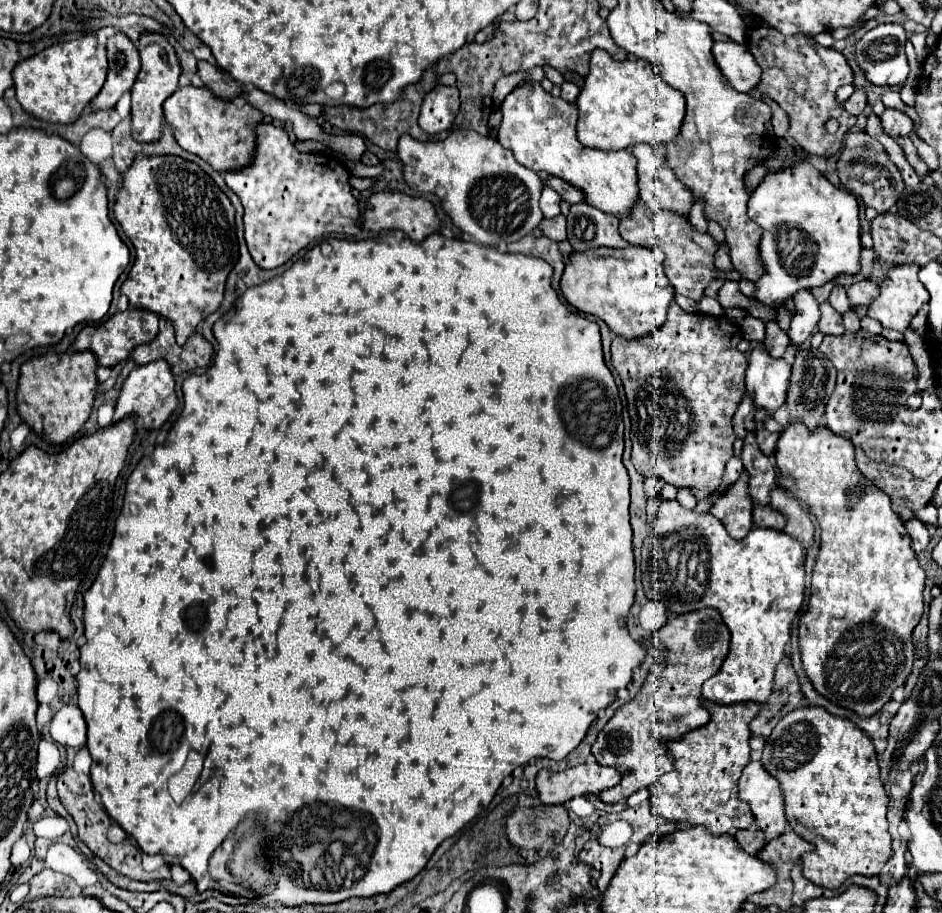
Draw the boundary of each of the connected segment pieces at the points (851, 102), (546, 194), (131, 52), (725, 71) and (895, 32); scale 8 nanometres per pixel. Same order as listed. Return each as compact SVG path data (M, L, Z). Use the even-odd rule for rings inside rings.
M854 91L852 97L844 103L844 109L852 115L860 115L864 111L864 107L866 107L866 95L862 91Z
M544 187L542 197L540 197L540 209L542 209L546 219L560 215L560 201L562 201L560 195L552 187Z
M114 33L108 39L108 77L102 91L90 103L92 111L112 109L118 99L128 93L136 81L136 73L140 71L140 57L136 53L136 45L124 37L122 33Z
M718 41L714 43L712 53L722 75L736 91L748 93L752 87L756 87L756 83L760 81L760 67L756 65L754 57L748 53L744 45L732 41L728 43Z
M880 23L856 43L856 59L864 69L866 77L874 85L902 85L910 73L904 55L904 45L906 45L906 31L900 23Z

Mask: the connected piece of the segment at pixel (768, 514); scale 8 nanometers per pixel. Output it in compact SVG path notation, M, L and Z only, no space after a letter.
M754 505L754 525L782 531L786 527L786 517L772 505Z

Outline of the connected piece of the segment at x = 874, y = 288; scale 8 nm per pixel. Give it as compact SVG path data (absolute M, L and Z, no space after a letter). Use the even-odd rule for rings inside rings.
M864 279L864 281L848 287L848 297L854 307L858 307L858 305L868 307L878 297L878 293L880 293L880 287L870 279Z

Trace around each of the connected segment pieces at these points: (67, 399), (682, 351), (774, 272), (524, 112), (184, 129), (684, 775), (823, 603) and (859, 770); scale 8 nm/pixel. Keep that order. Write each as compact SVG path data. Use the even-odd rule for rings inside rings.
M80 351L74 357L47 353L35 356L22 365L18 381L18 411L38 435L52 443L64 443L76 435L90 417L96 393L96 355L92 351Z
M670 303L666 323L662 327L658 327L656 331L652 331L652 333L648 333L644 337L638 337L638 339L614 337L614 341L612 341L612 365L618 371L618 375L622 379L622 385L624 385L624 391L626 391L628 409L630 409L630 417L632 417L632 433L630 433L630 439L632 439L632 463L636 465L636 469L642 475L662 477L666 483L674 483L676 487L692 487L696 499L704 499L710 491L714 491L722 483L726 461L734 455L732 445L734 445L736 433L732 429L732 415L734 415L734 411L738 407L738 401L742 399L742 395L746 391L744 377L746 377L746 369L748 369L748 359L746 359L744 353L740 353L736 349L740 339L742 339L740 329L732 321L728 321L726 317L718 317L718 321L716 321L716 319L710 319L710 317L706 317L702 313L688 313L682 307L678 307L676 303Z
M780 139L778 141L778 149L774 149L774 155L782 155L788 163L782 167L782 169L778 169L778 171L770 171L770 173L766 173L766 177L762 179L762 183L750 193L750 201L748 201L748 217L752 219L752 221L756 221L762 229L764 229L764 235L762 235L762 239L760 239L760 251L758 251L758 255L760 255L760 263L762 263L762 267L764 267L764 275L760 277L760 281L756 283L756 287L758 287L758 291L756 291L756 299L758 301L762 301L762 303L766 303L766 305L770 305L770 307L780 307L792 293L796 293L798 289L812 289L812 287L818 287L818 285L824 285L826 281L830 281L830 279L834 279L836 275L842 275L842 273L858 273L860 271L860 265L858 265L858 261L860 261L860 219L858 219L858 201L856 201L856 197L852 197L852 193L848 193L848 191L840 191L838 187L834 187L812 163L810 163L810 159L806 157L806 155L802 155L802 157L798 157L798 149L794 149L788 141L784 141L784 139Z
M524 81L512 89L502 101L502 123L498 129L498 141L510 149L522 165L534 171L546 171L560 177L578 189L588 193L590 205L600 207L604 213L626 215L638 199L636 183L636 159L628 149L624 151L602 151L580 145L576 137L578 109L564 99L554 99L536 81ZM556 105L556 111L552 109Z
M180 87L172 93L164 103L164 117L174 131L178 145L206 163L210 163L216 171L240 169L240 165L248 165L248 157L252 157L254 145L254 129L262 121L262 113L250 103L234 103L214 97L206 87Z
M704 701L710 711L706 727L694 729L684 739L668 741L674 757L674 769L650 785L652 809L670 821L688 821L690 825L704 825L712 835L734 833L732 829L748 829L754 817L746 801L738 797L738 777L750 761L750 721L760 711L754 701L736 705L720 705Z
M794 421L790 423L782 433L780 439L776 443L776 467L780 473L780 487L788 489L796 499L804 501L812 513L818 517L820 529L822 529L822 543L820 543L820 553L818 553L818 561L814 567L814 577L812 577L812 587L810 587L810 601L808 601L808 609L806 613L802 613L800 617L800 651L802 651L802 663L804 669L810 677L810 681L814 683L814 689L824 695L826 699L848 707L852 711L856 711L860 717L870 717L872 713L880 711L882 705L886 701L890 701L892 691L902 685L910 671L912 671L912 661L914 661L914 643L912 643L912 631L916 627L916 623L920 621L922 609L924 609L924 583L926 583L926 575L924 569L918 565L918 557L914 553L914 549L910 547L908 541L908 533L904 527L904 521L900 519L898 513L894 513L892 509L892 499L882 493L882 489L878 489L868 477L864 477L854 461L854 445L852 441L832 433L828 427L816 427L816 429L808 429L804 423Z
M798 707L784 715L766 739L762 753L764 767L782 783L786 819L792 829L814 845L814 851L802 857L802 873L816 885L836 889L850 875L878 875L892 857L892 837L886 821L888 795L880 779L878 755L872 739L850 719L828 713L824 707Z

